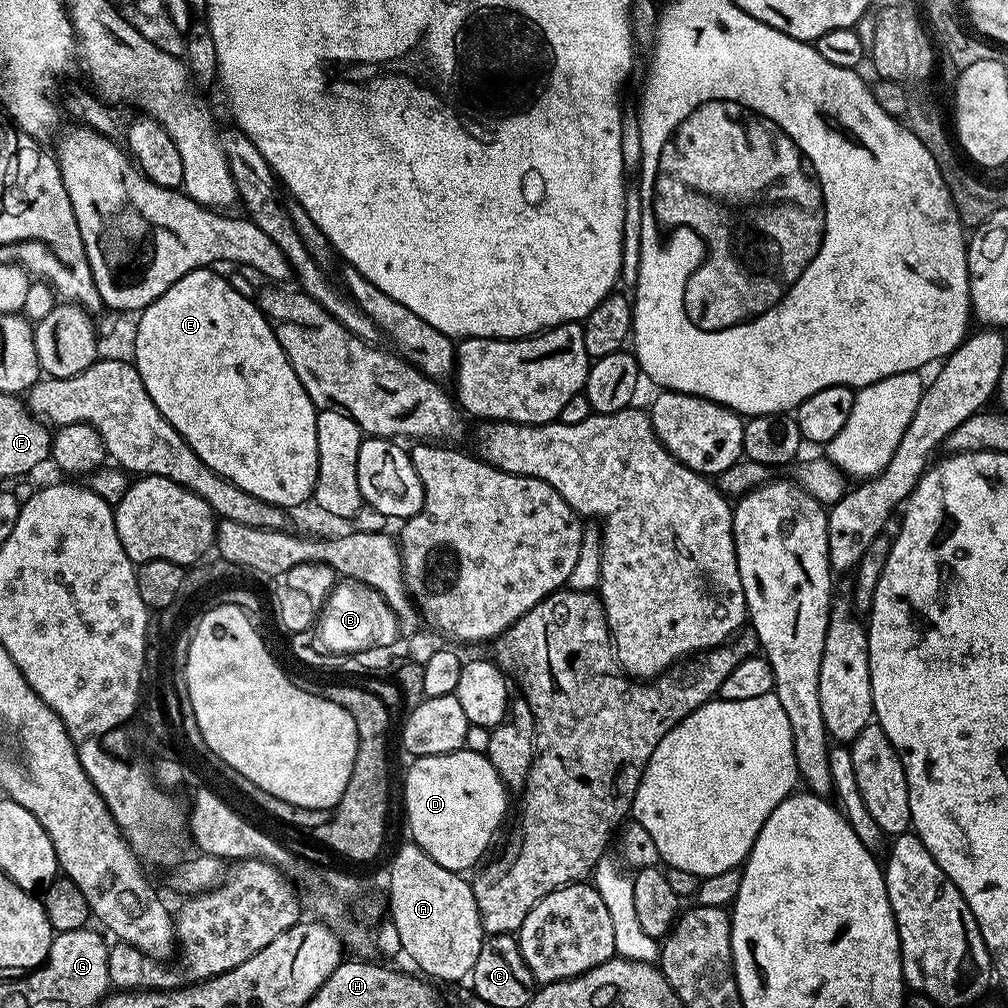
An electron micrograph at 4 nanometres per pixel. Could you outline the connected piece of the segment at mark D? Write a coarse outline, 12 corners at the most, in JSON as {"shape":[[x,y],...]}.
{"shape":[[483,752],[417,756],[411,839],[467,873],[508,812]]}

